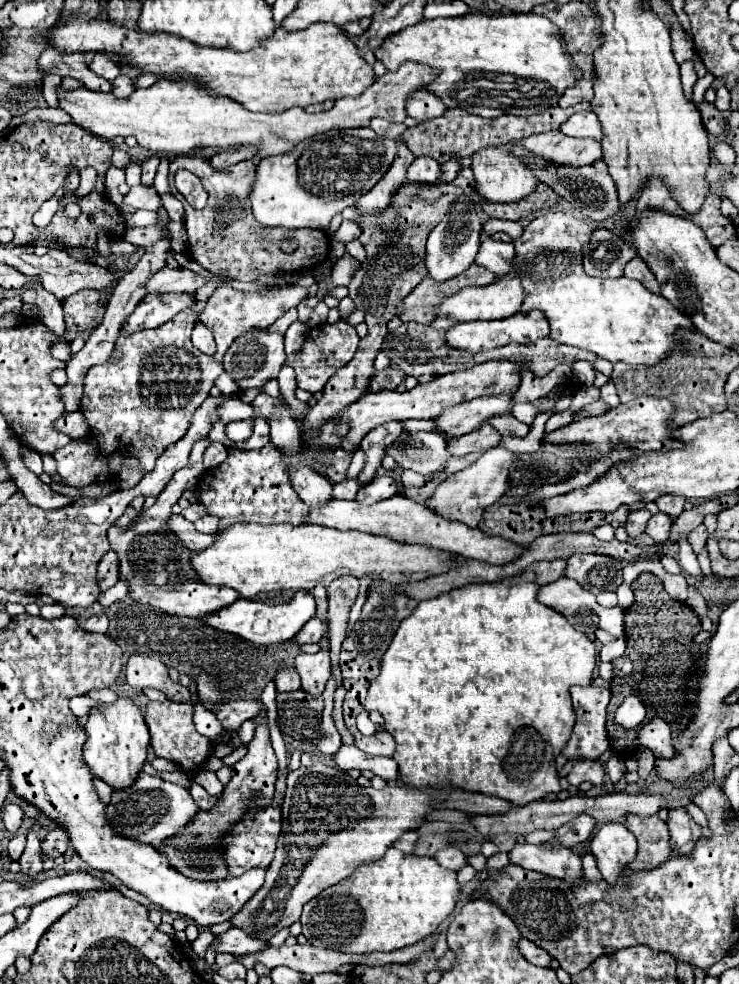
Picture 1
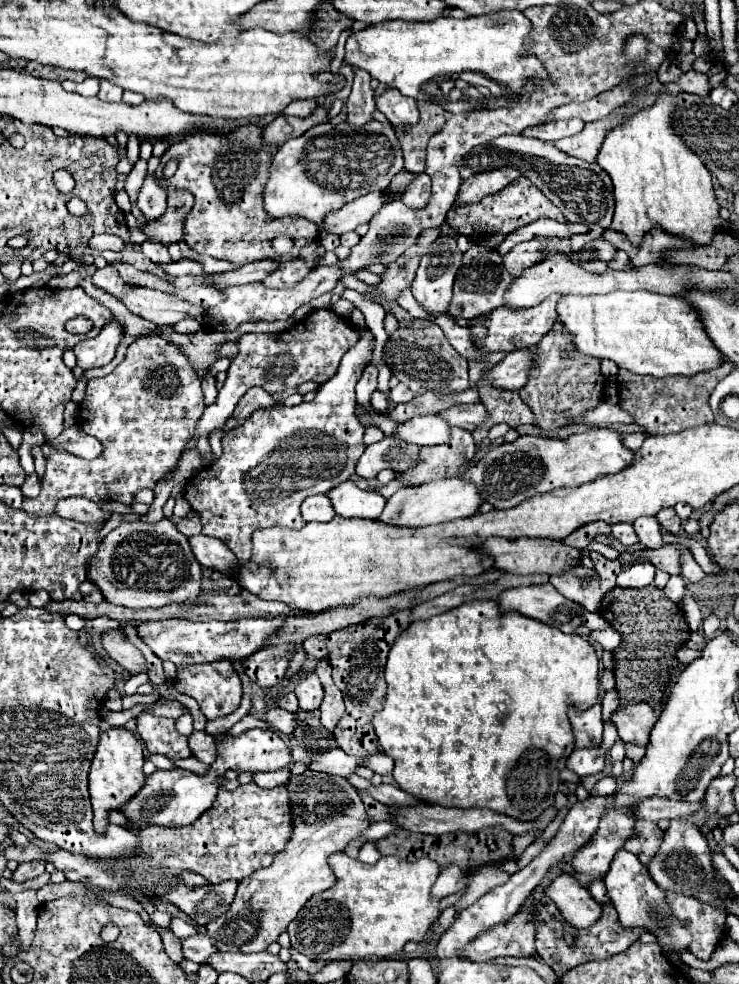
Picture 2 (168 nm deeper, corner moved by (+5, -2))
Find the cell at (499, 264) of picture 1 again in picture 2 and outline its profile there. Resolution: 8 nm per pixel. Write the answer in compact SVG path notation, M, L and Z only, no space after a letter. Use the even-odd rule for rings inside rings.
M532 239L532 241L526 241L526 243L518 243L508 255L504 255L504 267L506 271L510 271L512 277L516 275L522 275L524 269L536 265L542 261L542 245L538 239Z

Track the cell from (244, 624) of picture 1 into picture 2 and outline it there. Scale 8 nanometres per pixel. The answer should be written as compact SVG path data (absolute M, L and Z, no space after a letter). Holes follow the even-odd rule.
M284 617L276 619L238 619L238 621L188 621L166 619L152 623L138 623L138 637L160 659L170 659L177 668L190 664L211 663L221 659L244 659L258 651L262 643L276 633Z

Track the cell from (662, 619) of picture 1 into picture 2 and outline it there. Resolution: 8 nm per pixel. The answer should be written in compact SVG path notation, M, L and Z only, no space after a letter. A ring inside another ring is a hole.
M646 585L640 589L614 587L604 595L598 613L622 635L622 643L614 649L614 675L616 691L622 701L620 707L646 701L652 709L660 711L672 681L684 671L684 665L674 657L674 651L690 635L682 609L670 601L662 589Z

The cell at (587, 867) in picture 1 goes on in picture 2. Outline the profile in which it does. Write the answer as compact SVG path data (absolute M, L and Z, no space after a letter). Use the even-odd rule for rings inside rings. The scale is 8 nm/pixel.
M598 879L598 881L592 881L590 887L588 887L588 891L590 891L590 895L592 895L598 903L610 903L608 893L606 893L606 887L604 887L604 883L602 883L600 879Z

